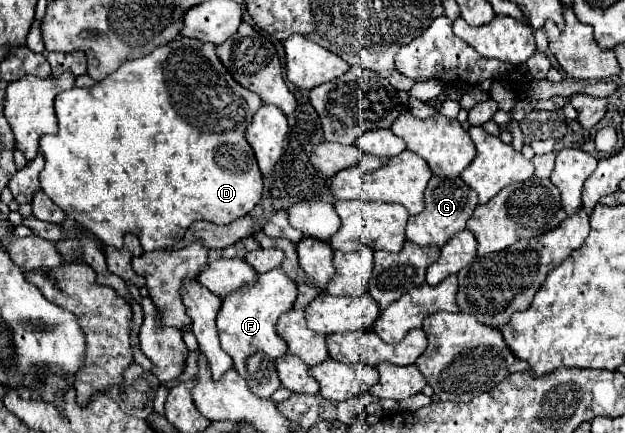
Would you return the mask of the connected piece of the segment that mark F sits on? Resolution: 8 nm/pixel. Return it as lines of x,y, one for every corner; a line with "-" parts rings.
278,267
270,273
260,275
256,285
224,297
222,307
218,311
216,327
220,335
220,345
232,357
238,375
246,379
250,391
258,397
272,397
272,393
280,387
274,363
278,357
288,353
288,345
278,337
274,325
280,319
280,315
294,305
294,301
296,285

